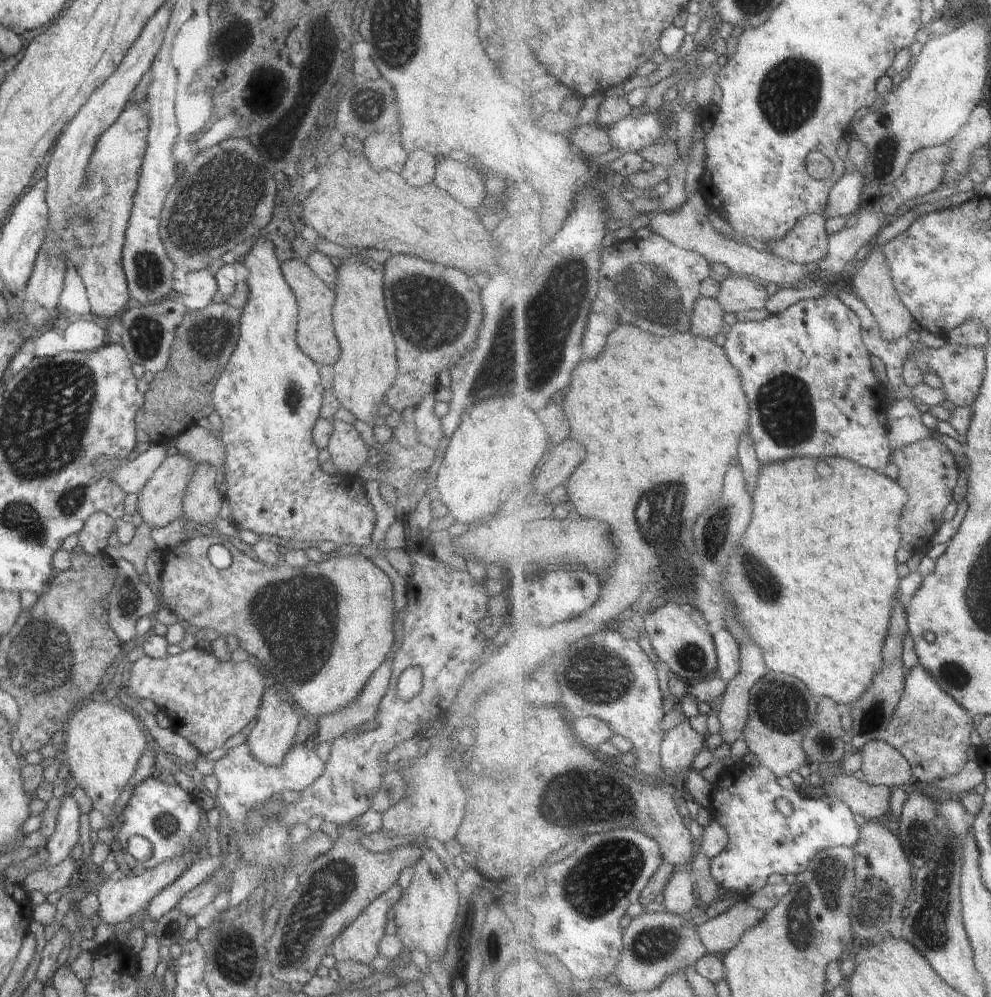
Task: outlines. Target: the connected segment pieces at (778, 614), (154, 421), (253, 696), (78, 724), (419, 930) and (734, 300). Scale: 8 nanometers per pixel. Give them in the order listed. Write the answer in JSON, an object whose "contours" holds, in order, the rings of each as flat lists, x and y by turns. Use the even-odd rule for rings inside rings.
{"contours":[[[842,457,826,458,790,458,786,462,770,464,762,470,758,490,754,494,754,520,748,528,742,544,738,546,734,558,728,584,726,588,736,598,738,606,742,608,742,620,748,624,748,632,756,638,756,644,764,648,766,662,772,670,798,676,806,682,806,686,820,698,830,697,838,704,855,704,866,694,870,684,874,684,874,678,884,670,885,646,889,638,891,623,893,622,894,608,896,608,898,590,901,590,900,572,898,572,898,550,902,548,902,532,900,532,902,514,910,500,910,494,892,478,882,476,880,472,866,466,860,466,854,460]],[[210,304,202,310,187,311,182,324,176,329,176,338,169,352,168,366,154,374,148,390,143,394,142,406,135,416,135,435,138,443,167,445,186,429,198,424,198,420,208,418,215,412,212,391,218,378,222,376,230,356,234,354,240,338,240,316,242,311,226,304]],[[198,646,180,654,154,659,145,655,127,668,125,689,137,700,152,700,159,710,172,722,171,729,184,737,200,754,220,748,228,738,242,732,257,718,261,698,265,690,264,676,253,664,246,661,232,662,218,660,212,652]],[[98,695,73,711,64,730,64,741,73,784,86,792,93,808,100,810,106,819,110,818,122,790,134,776,142,752,150,747,138,720,118,702,108,702]],[[426,849,413,869,409,886,403,889,400,900,392,908,395,911,393,919,397,923,397,937,404,948,420,950,428,960,438,962,448,950,450,936,454,932,454,920,459,906,458,890,434,850]],[[731,273,722,282,717,297,726,312,744,312,744,310,762,310,766,308,770,292,762,286,758,278,749,275]]]}

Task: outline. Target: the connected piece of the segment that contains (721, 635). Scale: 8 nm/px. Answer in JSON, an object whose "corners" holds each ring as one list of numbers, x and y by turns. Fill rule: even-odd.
{"corners":[[727,629,717,632,715,640,720,656,719,672,724,680,731,681,741,673,742,646,738,644,738,638]]}

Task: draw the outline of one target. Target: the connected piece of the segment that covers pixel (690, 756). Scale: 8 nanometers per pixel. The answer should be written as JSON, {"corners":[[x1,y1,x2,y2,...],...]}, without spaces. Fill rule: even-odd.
{"corners":[[691,718,667,732,663,744,663,767,666,779,684,780,685,773,706,746,705,736,692,728]]}

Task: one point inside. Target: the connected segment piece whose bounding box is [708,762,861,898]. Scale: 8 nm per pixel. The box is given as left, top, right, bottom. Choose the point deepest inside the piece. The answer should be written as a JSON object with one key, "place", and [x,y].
{"place":[763,841]}

